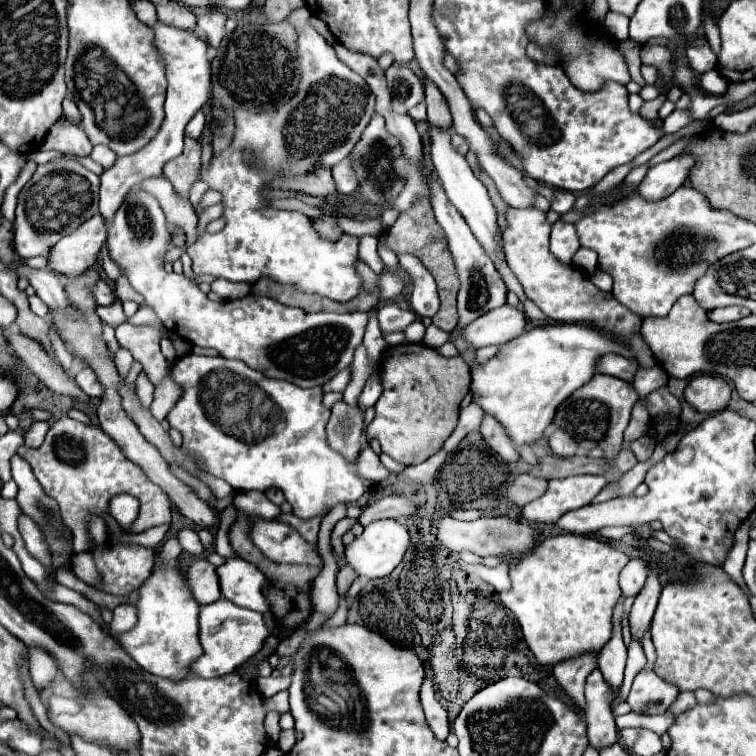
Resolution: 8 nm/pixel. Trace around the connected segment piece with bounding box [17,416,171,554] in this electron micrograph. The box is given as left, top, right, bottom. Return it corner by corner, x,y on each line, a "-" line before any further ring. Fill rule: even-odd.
61,416
53,422
45,442
39,448
29,448
23,444
17,454
31,464
33,474
45,494
59,502
63,522
73,532
75,554
91,550
93,538
87,530
87,522
95,516
109,514
109,500
119,492
131,494
141,502
141,512
129,528
133,534
171,522
171,502
165,492
153,484
137,464
127,460
119,446
97,426
85,426
69,416

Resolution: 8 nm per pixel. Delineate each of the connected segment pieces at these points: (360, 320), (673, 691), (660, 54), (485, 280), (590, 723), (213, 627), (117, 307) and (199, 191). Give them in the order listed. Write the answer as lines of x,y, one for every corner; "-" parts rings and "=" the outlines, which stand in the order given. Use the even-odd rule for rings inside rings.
131,190
121,208
117,210
111,228
109,228
109,238
107,238
107,248
111,258
125,270
131,286
145,298
145,302
155,310
163,326
181,338
189,340
195,346
203,348
215,348
223,358
233,358
245,362
249,368
263,372
269,378
277,380
287,380
293,382
301,388
313,388
313,386
323,386
329,382
335,374
345,370
351,360
355,348
361,344
365,326
367,326
367,312
351,312
351,314
331,314
331,312
317,312
317,314
307,314
301,308
289,308
279,304
273,298
265,296
255,296
247,294
239,300
223,300
223,302
213,302
209,300
197,284
193,284
187,276
177,276
177,274
167,274
163,270
163,254
169,248
169,230
165,222
165,214
159,206
159,202
145,190
=
643,668
633,680
627,704
637,714
643,714
643,708
647,714
665,714
677,694
677,686
663,682
651,668
=
643,46
641,48
641,62
643,64
653,64
655,68
661,70
665,80
671,80
671,52
663,46
=
427,172
427,178
429,178
429,182
427,182
429,198
431,198
435,218
437,218
439,226
445,230
449,250
455,258
455,266
457,266
459,280
461,280
459,298
457,298
457,308
459,308
459,324
457,326
465,326
465,324
473,322
475,318
487,314
489,310
503,306
507,300
507,286
501,280
499,272
495,270
495,264
485,256
485,250
481,248
481,244
477,244
477,240
473,240
473,234
469,232
469,226
465,224
465,220
461,220
461,214
457,212
457,208
453,208
453,204
449,204
449,198
445,196
445,190
441,188
441,184
429,172
=
595,668
585,684
585,720
589,744
597,750
613,746
619,736
615,728
615,718
611,714
611,686
603,680
603,675
=
219,598
213,604
205,604
201,606
201,612
199,612
199,640
201,640
203,654
199,656
199,660
193,662
191,674
201,678
231,674
243,662
247,662
249,656
255,656
263,648
263,642
267,636
269,636
269,630
259,612
241,608
225,598
=
117,300
115,304
107,306
107,308
105,308
105,306
97,306
97,314
99,314
101,320
103,320
105,324
109,324
111,328
117,328
121,322
127,320
127,316
125,316
125,312
123,312
119,300
=
197,182
197,184
191,188
191,198
189,198
189,202
191,202
191,206
193,206
193,210
195,210
197,216
203,214
203,208
199,208
199,202
201,202
201,196
203,196
207,190
209,190
209,186
207,186
205,182

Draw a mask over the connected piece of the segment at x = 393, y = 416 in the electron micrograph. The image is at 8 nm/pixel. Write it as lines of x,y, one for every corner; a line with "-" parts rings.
399,344
385,350
379,366
383,394
375,404
375,418
367,426
367,438
379,440
381,450
393,460
411,466
427,460
443,448
443,442
453,434
459,420
459,404
469,392
469,366
461,356
445,358
437,350
423,344

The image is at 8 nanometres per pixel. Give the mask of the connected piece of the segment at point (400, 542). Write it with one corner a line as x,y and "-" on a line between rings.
375,520
365,526
363,534
357,536
349,546
345,546
345,562
355,570
359,578
383,578
389,576
401,562
409,546
409,532
397,520

